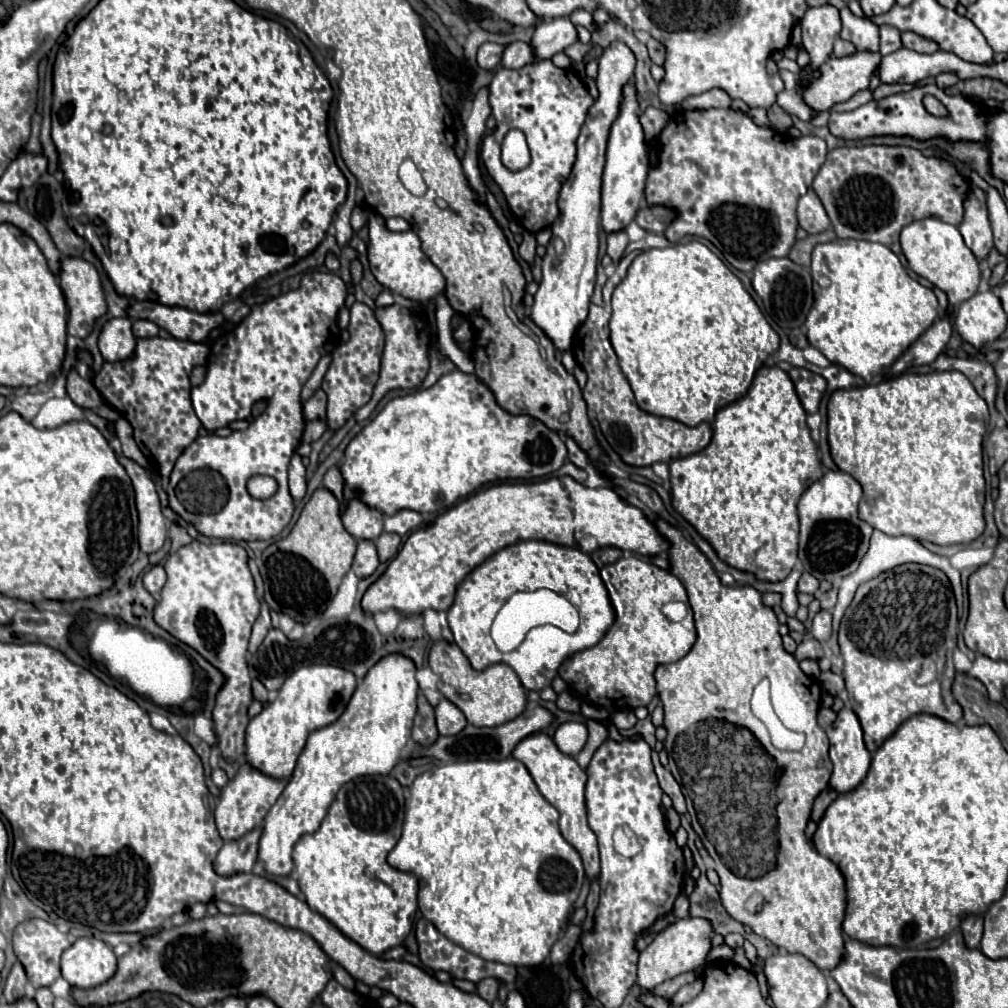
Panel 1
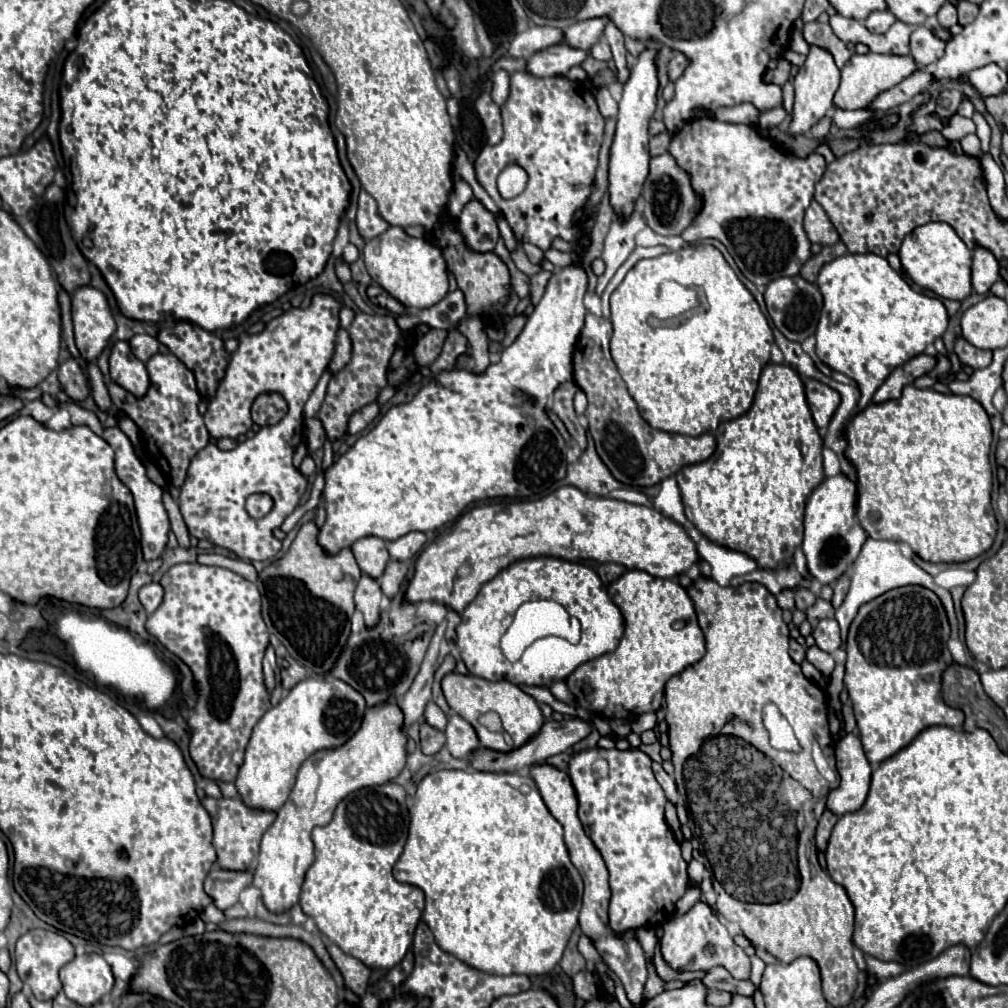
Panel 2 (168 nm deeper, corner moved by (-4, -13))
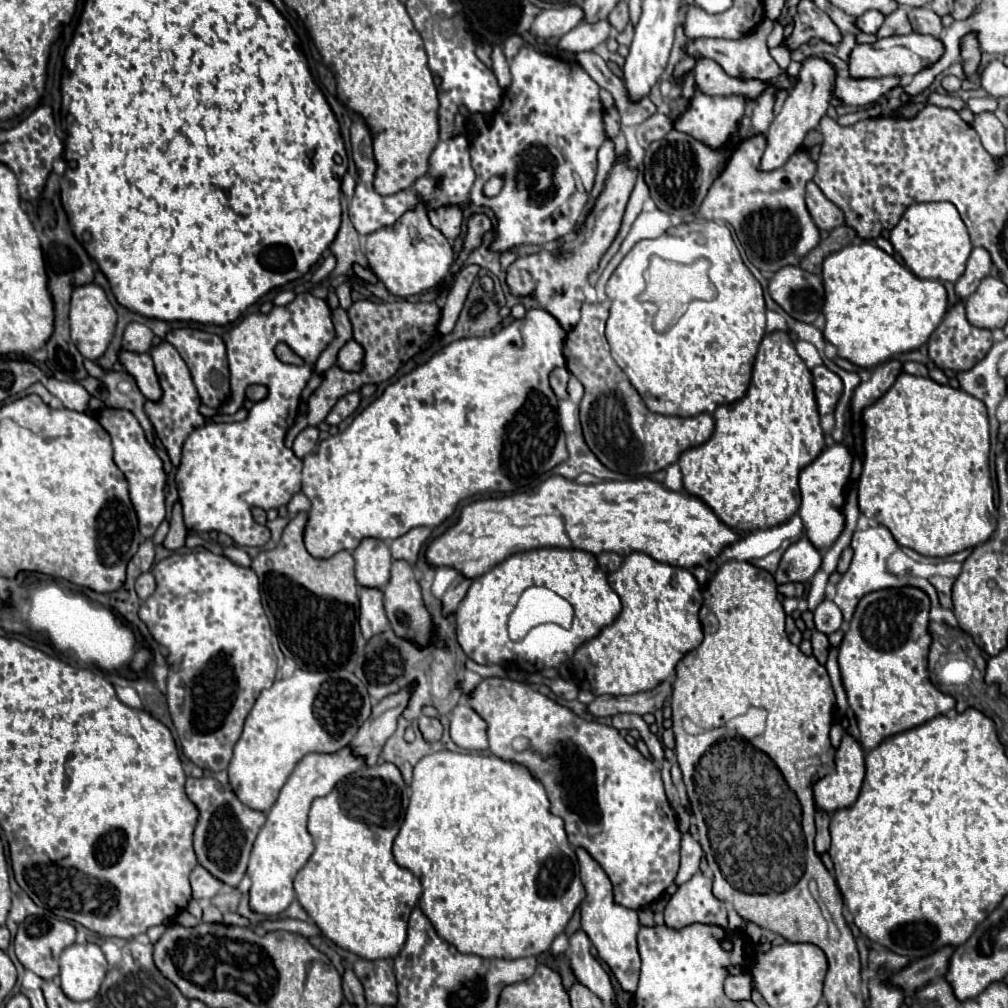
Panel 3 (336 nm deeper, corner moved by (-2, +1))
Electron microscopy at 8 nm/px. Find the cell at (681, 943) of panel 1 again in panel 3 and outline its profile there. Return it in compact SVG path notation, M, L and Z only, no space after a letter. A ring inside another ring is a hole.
M701 872L679 886L665 906L665 926L681 930L695 922L723 928L727 936L721 940L721 948L727 952L733 950L731 930L727 924L727 906L713 896L711 880Z

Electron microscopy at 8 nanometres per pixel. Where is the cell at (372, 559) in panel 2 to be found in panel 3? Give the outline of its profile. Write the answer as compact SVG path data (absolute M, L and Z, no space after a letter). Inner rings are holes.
M363 538L361 544L353 550L355 558L355 576L361 586L383 588L389 580L391 552L387 542L379 538Z

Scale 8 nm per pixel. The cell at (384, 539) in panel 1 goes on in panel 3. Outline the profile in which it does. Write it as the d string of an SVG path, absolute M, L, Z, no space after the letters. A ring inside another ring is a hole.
M393 560L391 578L389 578L387 586L383 588L383 604L385 604L385 612L387 612L389 624L393 626L395 634L399 634L403 638L409 638L409 640L413 640L413 642L417 642L421 646L429 644L433 624L431 624L431 616L427 614L427 608L423 606L421 588L417 584L415 570L413 570L413 566L409 562Z

